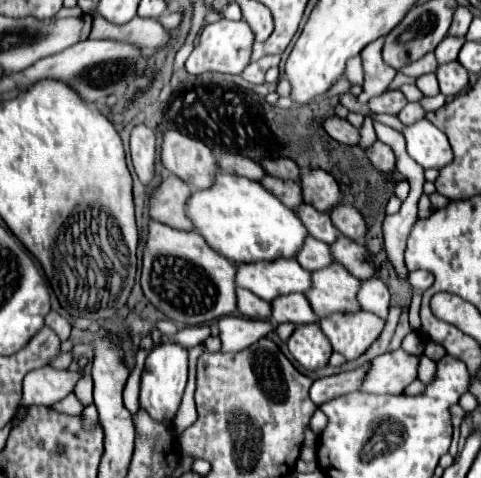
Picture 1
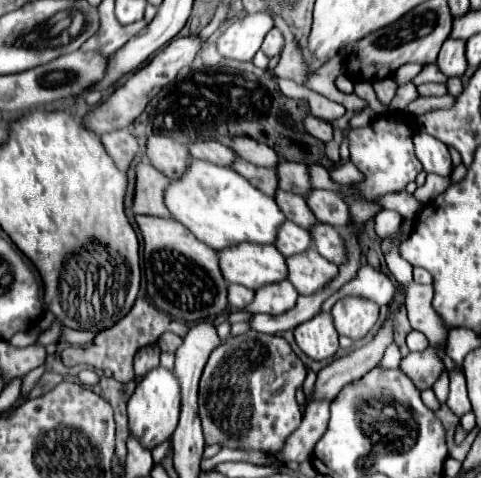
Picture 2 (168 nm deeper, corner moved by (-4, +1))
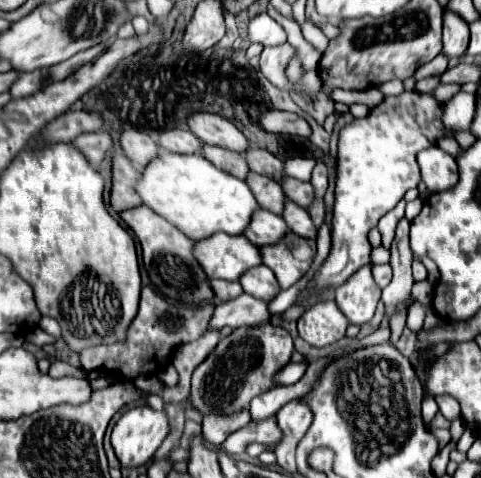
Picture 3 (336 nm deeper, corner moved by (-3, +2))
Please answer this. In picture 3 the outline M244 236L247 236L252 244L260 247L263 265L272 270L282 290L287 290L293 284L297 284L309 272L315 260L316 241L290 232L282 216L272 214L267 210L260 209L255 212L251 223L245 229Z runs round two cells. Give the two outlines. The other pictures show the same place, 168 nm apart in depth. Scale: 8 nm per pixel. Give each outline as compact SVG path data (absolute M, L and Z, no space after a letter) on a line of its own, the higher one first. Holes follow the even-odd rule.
M260 209L255 212L251 223L245 229L244 236L247 236L255 246L262 247L278 244L288 232L289 227L282 216Z
M288 232L278 244L260 247L263 265L275 274L280 289L291 288L309 272L315 260L315 242Z

